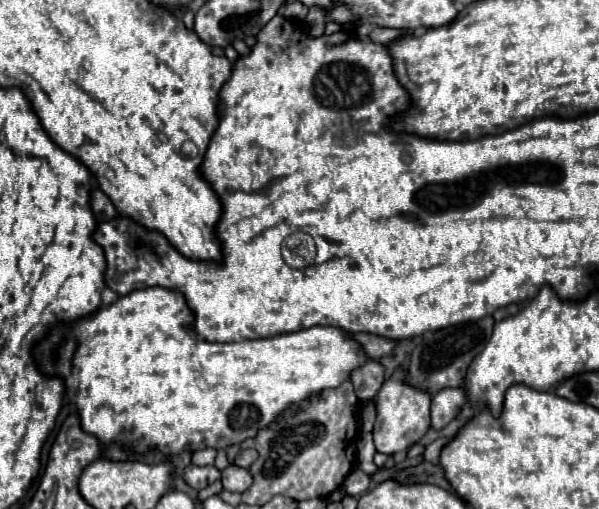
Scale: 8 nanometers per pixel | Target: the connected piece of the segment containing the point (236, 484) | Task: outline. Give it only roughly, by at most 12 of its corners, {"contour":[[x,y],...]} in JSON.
{"contour":[[246,468],[222,470],[222,486],[228,492],[244,492],[252,484]]}

